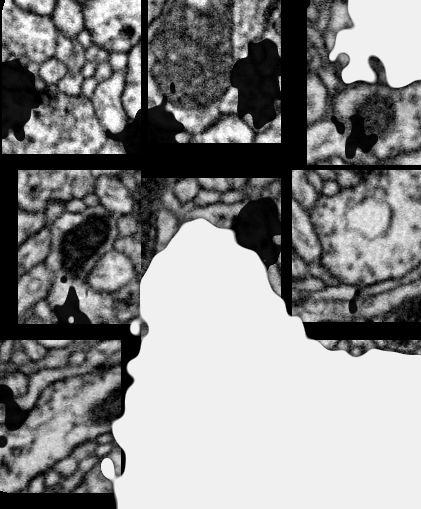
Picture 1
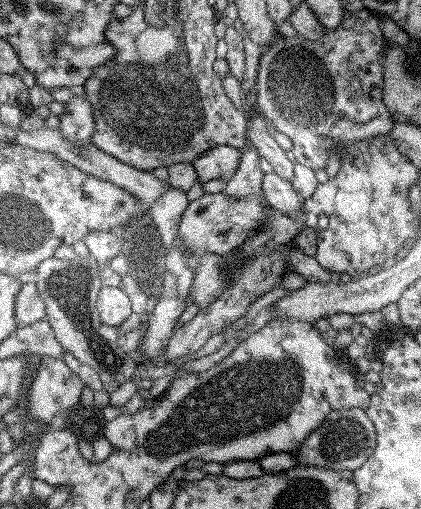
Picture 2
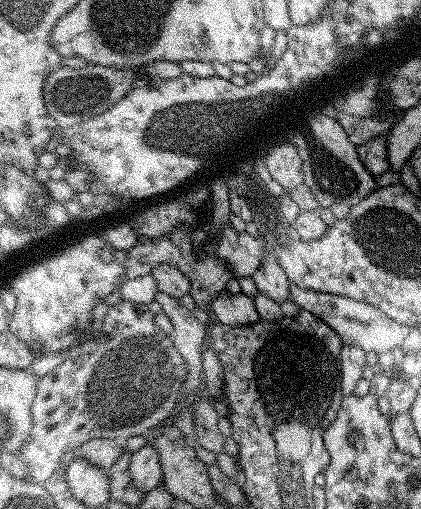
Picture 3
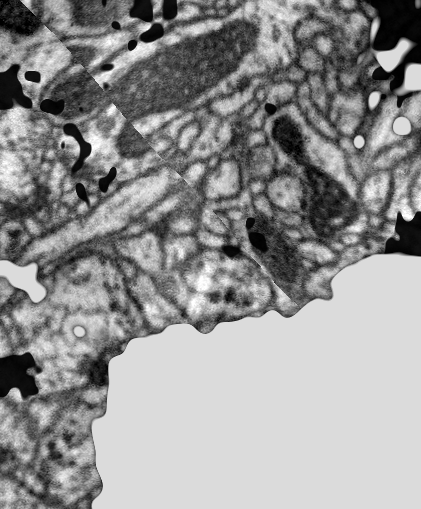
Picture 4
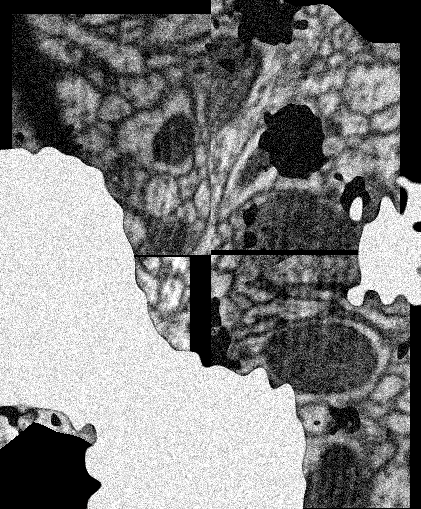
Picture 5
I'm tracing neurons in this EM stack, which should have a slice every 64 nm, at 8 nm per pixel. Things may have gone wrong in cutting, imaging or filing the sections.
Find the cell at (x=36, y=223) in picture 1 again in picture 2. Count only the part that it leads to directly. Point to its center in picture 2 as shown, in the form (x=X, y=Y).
(x=1, y=322)

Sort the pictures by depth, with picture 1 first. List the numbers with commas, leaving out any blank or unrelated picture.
1, 4, 2, 3, 5

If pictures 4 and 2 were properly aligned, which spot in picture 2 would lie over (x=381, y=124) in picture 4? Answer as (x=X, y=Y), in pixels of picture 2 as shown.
(x=26, y=374)

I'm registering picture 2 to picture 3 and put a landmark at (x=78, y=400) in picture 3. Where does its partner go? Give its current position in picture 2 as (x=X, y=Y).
(x=339, y=84)

